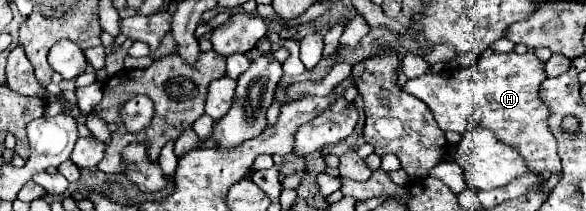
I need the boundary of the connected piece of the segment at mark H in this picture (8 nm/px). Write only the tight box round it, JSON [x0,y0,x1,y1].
[403,50,561,174]

